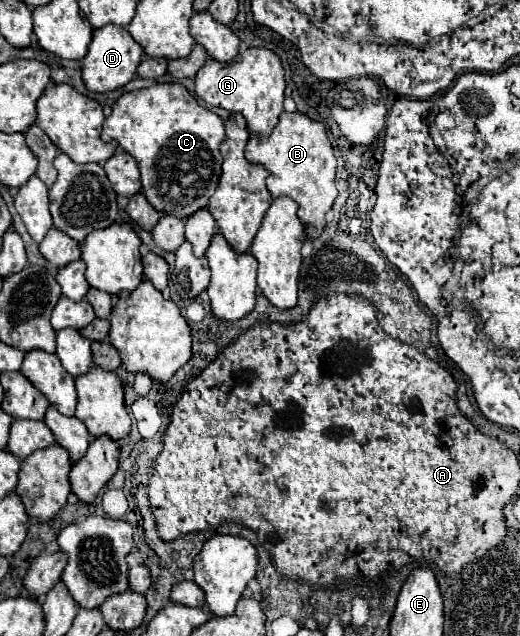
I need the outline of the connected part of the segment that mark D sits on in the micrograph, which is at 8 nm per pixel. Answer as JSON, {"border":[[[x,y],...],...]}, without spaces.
{"border":[[[107,25],[101,29],[93,31],[93,39],[89,43],[89,51],[85,55],[85,59],[81,61],[81,77],[83,83],[89,91],[93,93],[107,93],[107,91],[115,91],[123,85],[127,85],[137,71],[137,65],[143,59],[143,49],[139,43],[135,43],[135,39],[117,25]]]}

